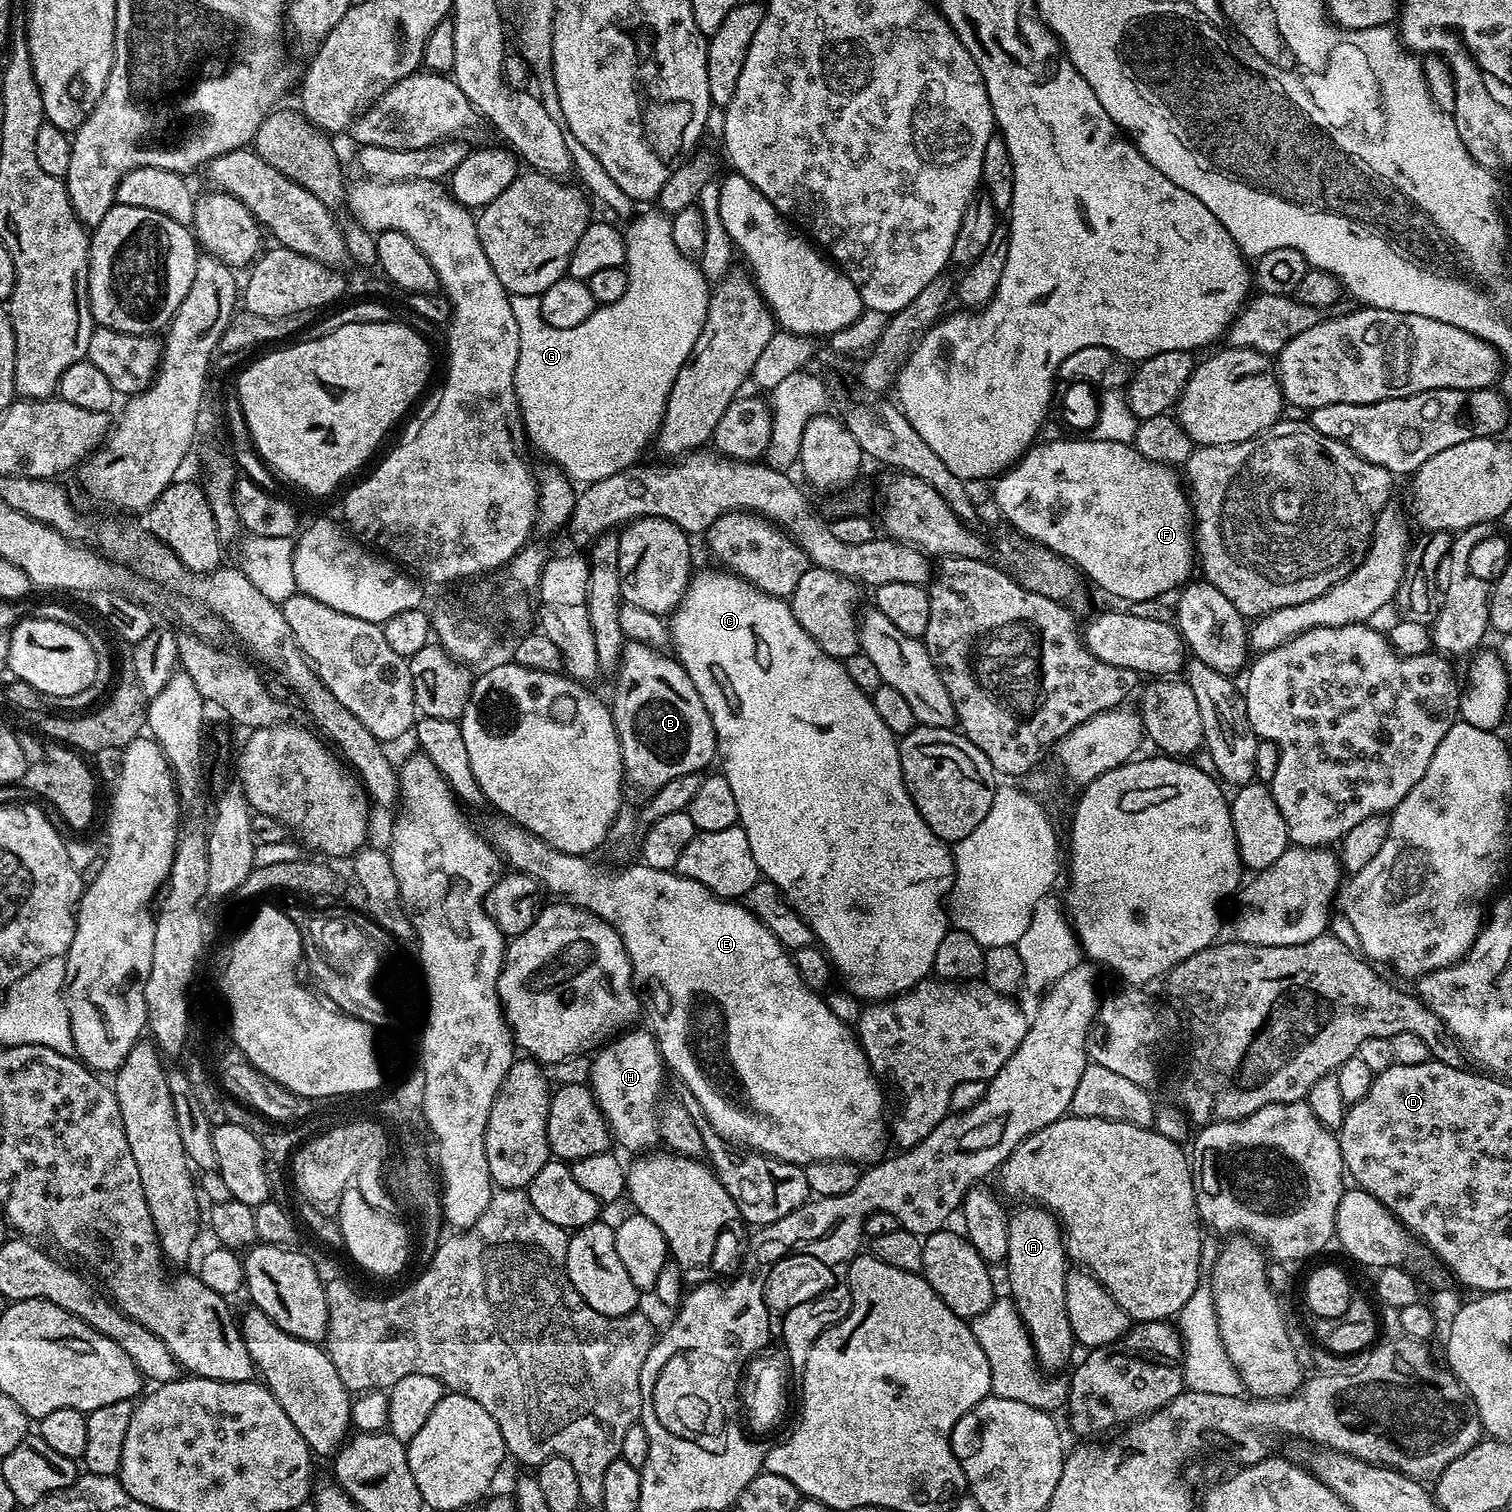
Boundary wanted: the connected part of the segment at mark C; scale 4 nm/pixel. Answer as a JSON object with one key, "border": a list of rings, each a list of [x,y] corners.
{"border":[[[697,571],[689,580],[688,589],[670,614],[670,644],[672,648],[676,647],[675,659],[679,660],[686,674],[690,674],[690,682],[694,682],[694,690],[698,690],[702,706],[706,706],[712,719],[718,764],[724,767],[721,768],[722,775],[726,782],[730,782],[730,790],[734,790],[734,798],[738,801],[738,824],[746,834],[746,842],[750,842],[750,854],[754,854],[761,877],[777,884],[784,899],[808,923],[815,943],[824,949],[828,961],[839,979],[841,976],[848,983],[849,990],[861,996],[864,1002],[891,1000],[913,988],[933,971],[938,942],[942,942],[944,933],[950,928],[946,919],[946,897],[952,889],[955,870],[953,853],[949,845],[937,838],[930,826],[926,826],[922,814],[918,814],[902,774],[898,738],[886,730],[886,722],[882,722],[878,710],[874,710],[871,695],[858,690],[850,674],[846,674],[843,663],[826,654],[826,650],[822,650],[822,646],[818,646],[818,642],[814,642],[802,626],[798,626],[798,618],[794,618],[787,599],[766,594],[733,572],[716,571],[720,572]]]}

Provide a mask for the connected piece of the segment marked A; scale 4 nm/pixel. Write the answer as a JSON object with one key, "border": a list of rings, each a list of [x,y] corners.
{"border":[[[1020,1206],[1008,1218],[1008,1288],[1010,1299],[1016,1305],[1018,1314],[1032,1339],[1034,1354],[1040,1367],[1069,1367],[1068,1359],[1072,1348],[1077,1347],[1076,1337],[1072,1334],[1070,1318],[1066,1314],[1066,1278],[1070,1271],[1068,1250],[1064,1246],[1064,1237],[1059,1220],[1039,1206]]]}

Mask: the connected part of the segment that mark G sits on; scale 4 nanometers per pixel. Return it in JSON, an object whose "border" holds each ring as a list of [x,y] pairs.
{"border":[[[659,210],[653,212],[641,211],[627,221],[627,227],[623,229],[624,255],[628,269],[628,285],[626,294],[618,298],[613,304],[597,306],[578,326],[569,328],[555,328],[550,326],[542,318],[540,313],[540,298],[538,296],[512,296],[512,309],[514,310],[514,322],[518,322],[518,366],[514,370],[514,390],[518,405],[518,416],[522,421],[522,428],[528,431],[528,440],[545,456],[545,461],[551,462],[559,468],[569,480],[580,486],[587,486],[598,482],[602,478],[610,478],[619,472],[625,472],[637,463],[636,460],[655,441],[656,433],[660,431],[660,425],[664,423],[664,411],[666,402],[670,398],[670,390],[674,386],[674,378],[678,378],[678,370],[690,358],[690,350],[694,350],[694,342],[698,342],[698,334],[702,334],[706,314],[708,313],[708,297],[710,295],[710,283],[700,269],[699,263],[691,256],[684,256],[678,246],[674,246],[674,234],[672,233],[672,221],[665,213]]]}

